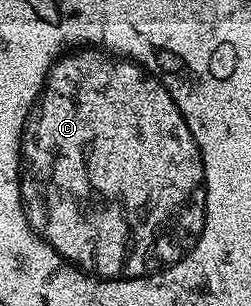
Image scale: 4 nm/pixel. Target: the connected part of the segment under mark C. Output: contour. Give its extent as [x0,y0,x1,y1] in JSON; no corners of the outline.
[19,47,207,279]

